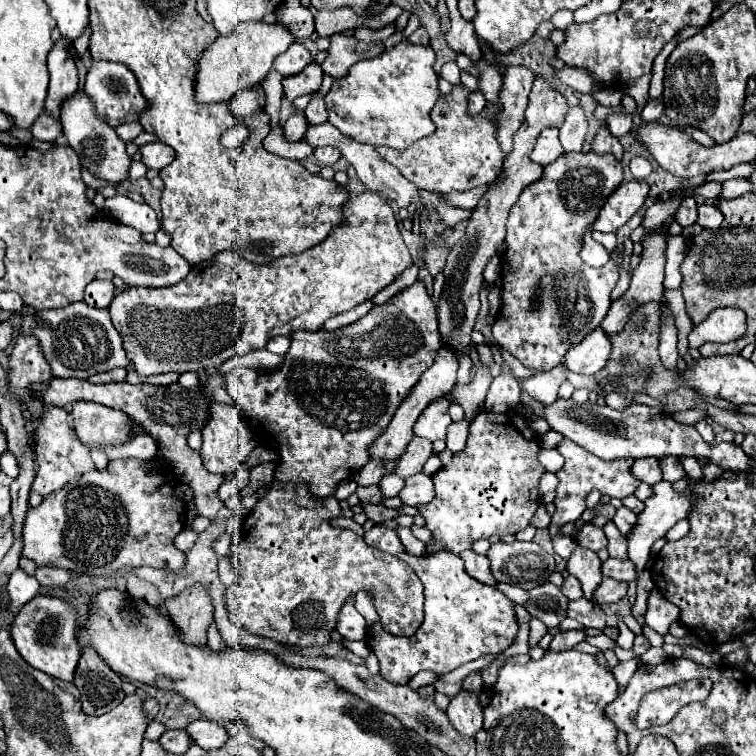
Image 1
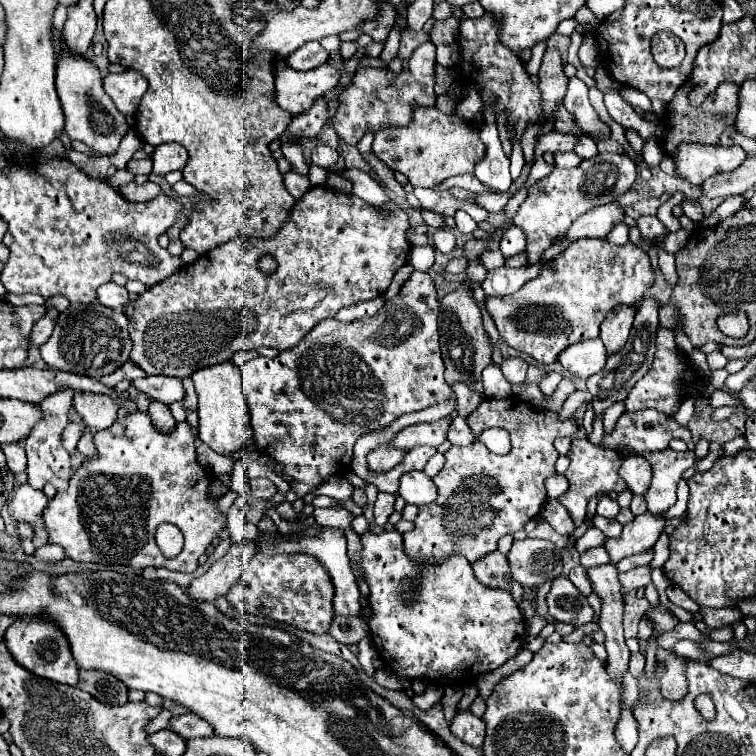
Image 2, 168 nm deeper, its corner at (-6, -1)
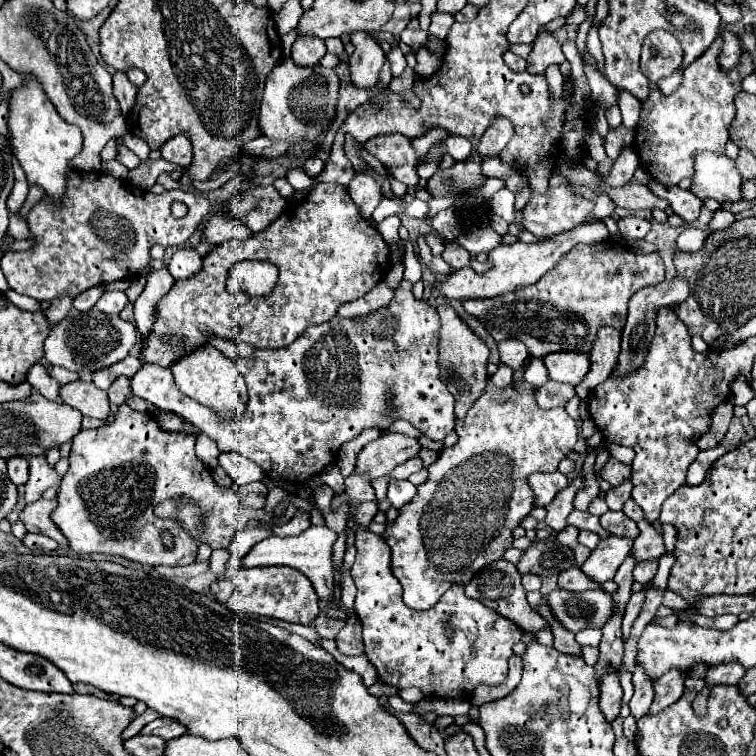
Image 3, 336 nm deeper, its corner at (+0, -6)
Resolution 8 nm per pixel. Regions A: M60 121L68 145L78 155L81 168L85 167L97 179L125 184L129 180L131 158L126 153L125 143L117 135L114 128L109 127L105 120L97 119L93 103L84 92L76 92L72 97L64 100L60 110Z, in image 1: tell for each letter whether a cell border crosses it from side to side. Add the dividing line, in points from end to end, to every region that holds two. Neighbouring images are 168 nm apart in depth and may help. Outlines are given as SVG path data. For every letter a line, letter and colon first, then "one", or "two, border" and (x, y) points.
A: one

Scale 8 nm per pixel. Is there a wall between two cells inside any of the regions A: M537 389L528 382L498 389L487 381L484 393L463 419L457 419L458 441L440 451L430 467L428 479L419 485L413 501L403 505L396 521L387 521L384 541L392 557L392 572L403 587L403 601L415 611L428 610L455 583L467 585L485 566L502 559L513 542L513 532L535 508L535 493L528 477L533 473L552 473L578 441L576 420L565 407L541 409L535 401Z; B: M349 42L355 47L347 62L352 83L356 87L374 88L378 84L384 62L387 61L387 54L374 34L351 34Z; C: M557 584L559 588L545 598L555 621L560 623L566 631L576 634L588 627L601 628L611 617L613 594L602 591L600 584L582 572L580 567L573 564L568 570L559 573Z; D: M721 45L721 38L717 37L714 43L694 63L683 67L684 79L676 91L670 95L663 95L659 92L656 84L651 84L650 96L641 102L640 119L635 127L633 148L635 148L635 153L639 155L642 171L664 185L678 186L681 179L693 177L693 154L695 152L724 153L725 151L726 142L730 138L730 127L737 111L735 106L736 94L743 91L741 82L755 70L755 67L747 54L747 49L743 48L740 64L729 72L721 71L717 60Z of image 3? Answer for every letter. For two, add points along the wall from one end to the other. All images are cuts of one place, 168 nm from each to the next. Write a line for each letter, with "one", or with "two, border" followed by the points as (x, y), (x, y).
A: one
B: one
C: two, border (559, 588), (570, 591), (586, 591), (599, 588)
D: one

